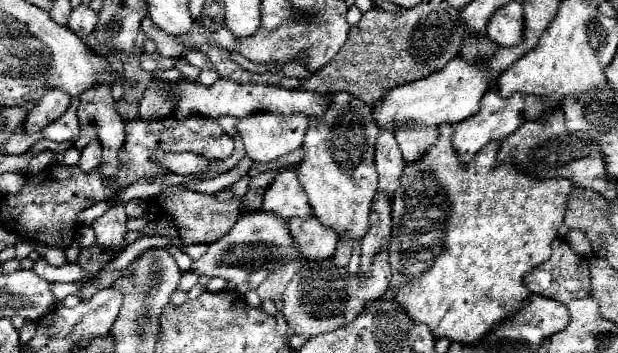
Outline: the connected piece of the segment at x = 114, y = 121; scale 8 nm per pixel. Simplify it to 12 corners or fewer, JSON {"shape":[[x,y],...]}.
{"shape":[[108,85],[80,95],[78,125],[102,143],[102,175],[116,175],[124,119]]}

